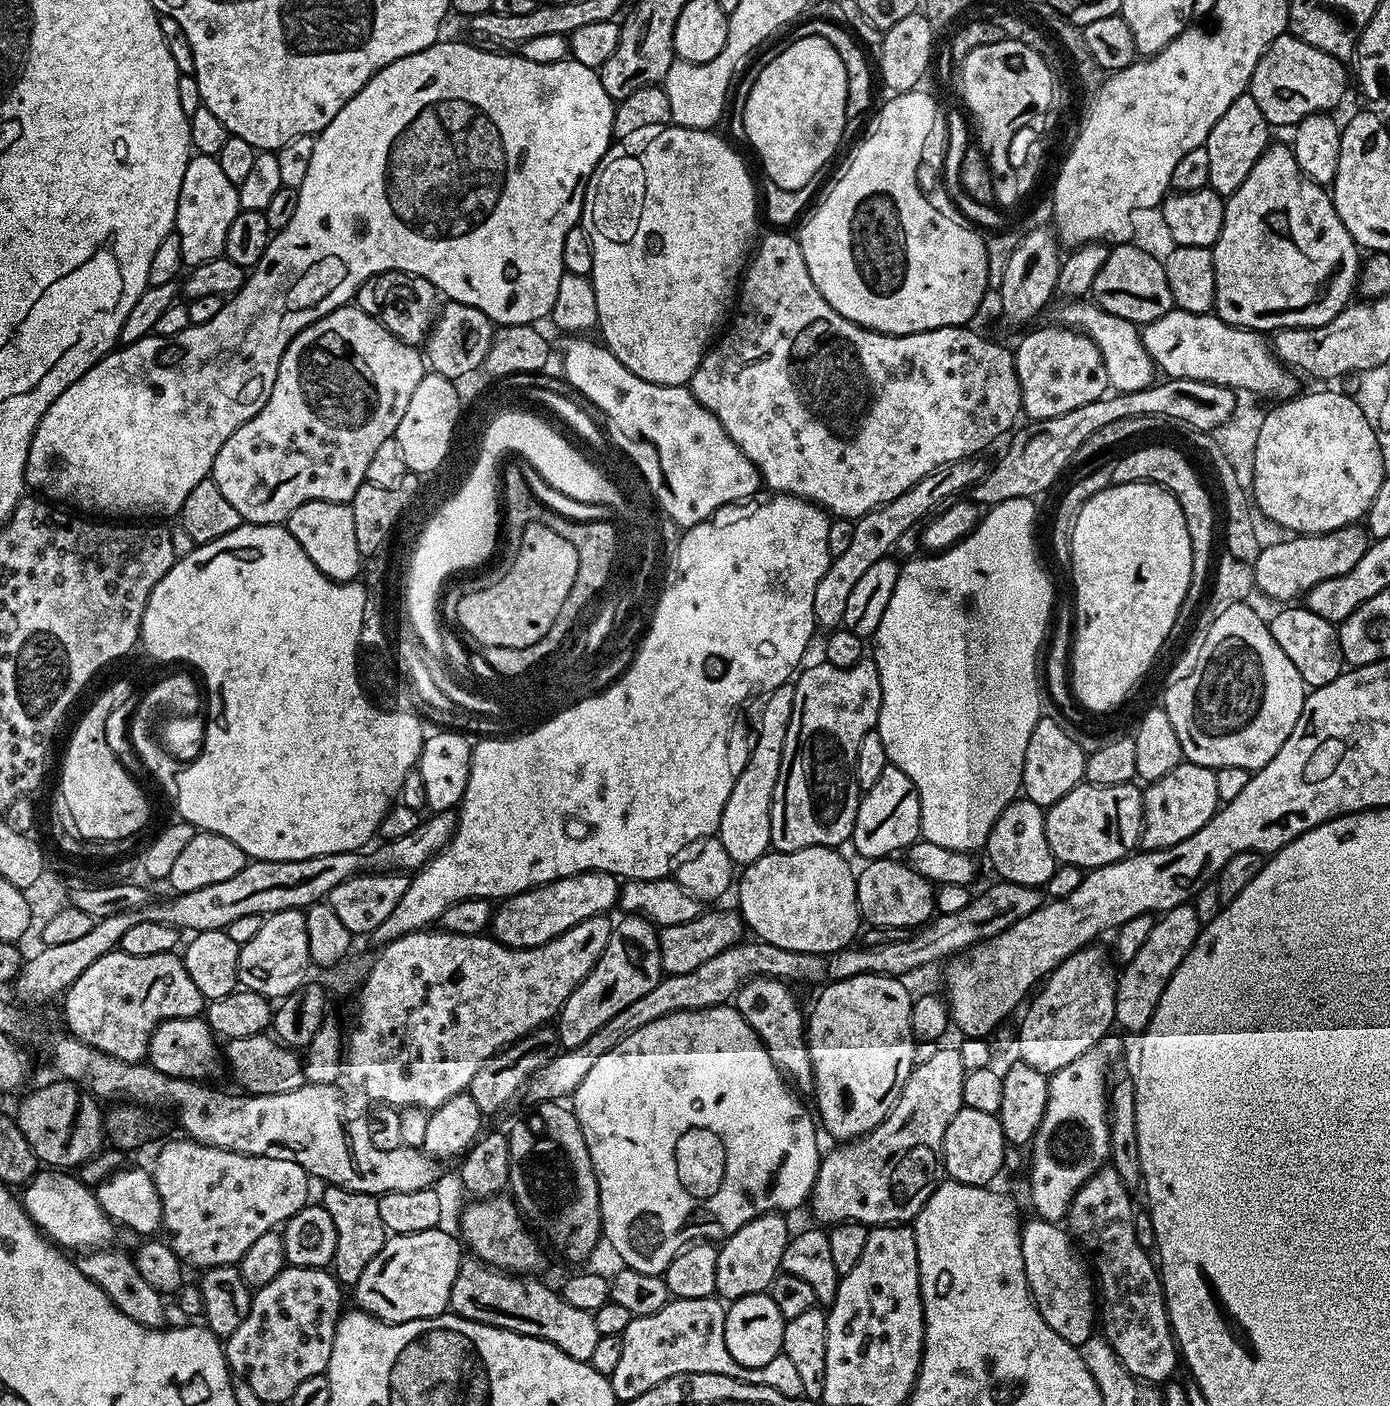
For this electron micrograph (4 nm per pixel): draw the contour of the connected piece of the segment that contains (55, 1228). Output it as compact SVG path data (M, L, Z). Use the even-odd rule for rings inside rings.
M41 1170L23 1185L22 1203L24 1212L36 1224L43 1235L53 1244L65 1249L95 1250L107 1248L118 1233L117 1225L112 1223L98 1206L98 1198L93 1189L80 1181L79 1175L64 1170Z

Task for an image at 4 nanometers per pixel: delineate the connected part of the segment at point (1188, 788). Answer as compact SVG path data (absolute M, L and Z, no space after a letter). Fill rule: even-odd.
M1181 762L1177 768L1170 770L1170 774L1151 781L1143 789L1143 798L1144 823L1143 832L1140 835L1140 844L1148 850L1169 848L1186 838L1190 838L1190 834L1198 834L1198 830L1202 830L1202 826L1206 826L1206 822L1210 822L1212 815L1221 807L1215 771L1206 766L1198 766L1187 762Z

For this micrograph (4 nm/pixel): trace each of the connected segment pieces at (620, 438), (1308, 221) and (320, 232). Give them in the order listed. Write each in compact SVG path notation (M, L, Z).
M572 338L568 345L564 348L564 376L568 379L568 384L576 392L581 392L594 407L603 415L605 422L612 423L612 429L607 432L612 440L616 443L615 447L619 450L628 449L628 452L635 456L636 460L640 461L640 467L647 473L648 480L652 481L652 487L660 493L660 499L664 502L664 507L668 508L668 512L676 517L676 521L687 521L694 525L702 522L708 516L712 516L722 506L743 502L749 498L755 497L761 491L762 481L760 479L760 471L754 466L754 462L750 462L750 458L746 458L746 454L742 454L742 450L738 450L738 446L734 446L734 442L726 430L722 430L722 424L718 422L718 418L714 418L714 414L710 414L710 410L706 410L694 398L694 394L687 387L681 386L662 386L654 382L646 382L642 378L638 378L638 374L634 374L630 370L626 370L626 366L622 366L622 362L618 362L618 358L614 358L614 354L603 343L597 342L594 344L590 340L576 340L580 338Z
M1269 143L1266 151L1258 158L1258 162L1254 162L1254 170L1250 170L1246 182L1242 182L1242 186L1238 186L1238 190L1233 196L1227 197L1224 206L1222 234L1218 234L1211 251L1214 282L1216 283L1215 315L1222 317L1226 323L1232 324L1236 328L1250 328L1261 334L1272 334L1282 328L1317 328L1330 322L1342 309L1347 308L1353 299L1352 291L1357 291L1358 273L1362 268L1361 249L1354 242L1350 230L1346 230L1346 226L1342 226L1342 218L1338 218L1338 210L1334 210L1334 202L1329 189L1323 184L1315 184L1304 173L1302 166L1298 166L1296 155L1292 153L1291 147L1287 143Z
M446 40L434 43L418 54L410 54L406 58L398 58L398 62L390 62L390 66L378 70L378 74L374 74L370 78L370 82L366 82L366 86L362 86L362 90L358 90L358 94L354 94L354 98L350 98L350 102L346 102L346 106L342 106L342 110L338 110L338 114L334 114L332 121L318 133L306 179L302 181L302 186L299 188L298 206L295 207L294 216L290 219L290 222L286 223L283 229L273 231L272 240L266 246L266 254L262 254L260 261L245 275L243 286L235 294L225 299L222 310L218 310L218 314L214 314L214 318L210 322L202 322L195 326L189 326L173 336L149 334L140 340L135 340L132 344L123 345L119 350L113 350L108 355L102 357L99 364L90 366L90 370L86 370L86 374L82 378L78 378L78 382L74 382L66 390L62 390L62 394L58 394L58 398L54 398L54 402L46 410L46 414L42 414L42 418L34 430L32 441L28 447L24 483L33 493L43 494L52 502L65 500L66 503L73 504L73 506L68 505L73 509L81 508L81 510L76 510L84 514L91 514L96 518L136 518L132 516L175 517L179 513L182 502L186 502L186 494L190 494L190 490L194 490L194 486L198 486L198 482L209 479L212 467L214 466L214 458L218 454L218 450L222 450L222 442L226 442L226 438L230 438L230 434L234 434L234 430L238 424L250 422L250 418L254 414L258 414L258 410L262 406L266 406L266 398L270 398L270 390L274 390L276 365L284 353L286 338L296 336L304 328L308 328L314 322L321 320L326 314L345 307L355 297L356 292L362 286L362 282L366 282L371 276L377 276L383 272L406 272L410 276L421 276L432 283L432 287L436 289L437 293L444 295L445 292L445 297L448 300L456 300L460 304L474 306L478 310L482 310L482 314L489 316L492 319L493 325L496 326L503 326L505 324L535 325L537 322L540 322L536 320L542 319L543 316L545 319L551 313L554 306L554 297L558 294L558 282L562 282L565 273L564 263L562 262L562 242L566 242L566 234L570 234L570 230L580 224L580 211L584 209L584 191L588 185L588 180L594 174L594 170L598 166L600 159L606 154L609 144L613 143L612 123L614 122L614 114L616 113L616 104L610 98L610 94L606 94L606 90L600 81L599 71L590 66L582 66L582 62L578 62L577 60L569 58L559 60L558 62L550 62L549 64L539 64L538 62L530 62L527 58L519 54L507 56L504 52L483 52L482 49L475 48L472 44L455 44L452 40Z

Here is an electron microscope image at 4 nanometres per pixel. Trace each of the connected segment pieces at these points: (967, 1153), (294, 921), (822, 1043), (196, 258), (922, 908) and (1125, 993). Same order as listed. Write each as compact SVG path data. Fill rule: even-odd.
M963 1107L950 1118L950 1126L946 1126L946 1138L942 1142L942 1154L944 1155L944 1171L947 1179L957 1180L970 1186L988 1186L992 1179L1000 1172L1004 1164L1004 1148L1006 1141L1004 1131L1000 1125L1000 1117L997 1114L986 1114L983 1110L970 1110Z
M299 908L273 912L265 916L262 930L240 946L238 954L238 984L241 989L257 992L269 998L283 998L305 983L310 969L306 918Z
M862 974L861 976L846 978L845 980L833 980L825 983L819 989L819 992L821 991L820 997L817 998L816 1005L812 1008L812 1013L810 1011L807 1013L806 1039L808 1041L808 1049L810 1050L810 1062L812 1063L814 1097L816 1096L816 1108L814 1107L814 1112L822 1128L822 1123L824 1123L825 1130L836 1139L836 1142L858 1140L870 1130L874 1130L874 1126L881 1124L888 1117L888 1112L891 1108L896 1105L896 1100L900 1096L902 1086L906 1082L906 1078L912 1073L914 1067L914 1050L918 1041L912 1035L912 1027L910 1026L910 1010L912 1009L914 996L913 993L908 993L908 988L904 983L903 979L895 976L879 976L878 974Z
M193 155L186 166L186 174L180 176L180 193L176 211L175 231L182 246L184 264L195 266L210 262L210 258L224 255L226 230L230 222L241 212L240 193L237 185L226 178L215 156Z
M885 858L883 860L869 860L863 865L864 869L859 869L856 877L856 905L860 911L863 923L865 925L873 924L876 928L908 928L904 930L916 930L921 926L928 923L933 919L934 909L936 907L936 898L934 895L934 885L932 885L926 878L922 878L922 874L918 874L914 869L910 867L903 859L900 858Z
M1191 903L1179 904L1153 923L1150 938L1146 938L1146 942L1142 942L1142 950L1138 950L1138 954L1134 954L1134 958L1123 965L1124 973L1119 973L1116 982L1116 1024L1119 1027L1124 1027L1128 1032L1136 1032L1135 1034L1143 1033L1148 1027L1162 998L1162 990L1166 990L1174 970L1182 966L1182 958L1186 958L1199 938L1201 927L1198 914Z

